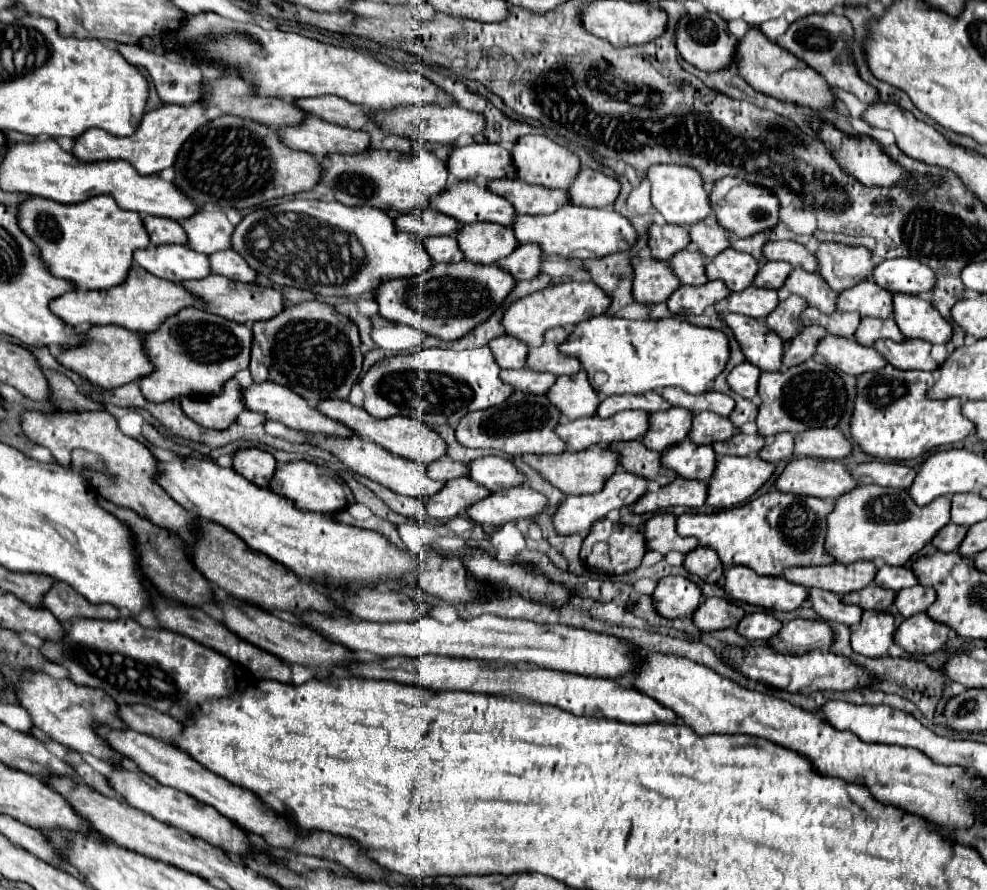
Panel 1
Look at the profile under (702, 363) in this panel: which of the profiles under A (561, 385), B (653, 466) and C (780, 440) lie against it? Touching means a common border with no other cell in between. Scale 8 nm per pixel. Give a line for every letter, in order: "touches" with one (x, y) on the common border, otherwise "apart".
A: touches (589, 382)
B: apart
C: apart

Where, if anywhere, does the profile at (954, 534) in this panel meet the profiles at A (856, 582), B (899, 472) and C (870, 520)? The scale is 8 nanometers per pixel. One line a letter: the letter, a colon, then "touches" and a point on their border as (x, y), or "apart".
A: apart
B: apart
C: touches (939, 530)

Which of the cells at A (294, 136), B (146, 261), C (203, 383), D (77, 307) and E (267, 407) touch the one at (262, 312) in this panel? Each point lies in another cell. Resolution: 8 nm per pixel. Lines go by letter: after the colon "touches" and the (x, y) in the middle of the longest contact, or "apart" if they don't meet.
A: apart
B: touches (195, 279)
C: touches (225, 317)
D: touches (192, 294)
E: apart

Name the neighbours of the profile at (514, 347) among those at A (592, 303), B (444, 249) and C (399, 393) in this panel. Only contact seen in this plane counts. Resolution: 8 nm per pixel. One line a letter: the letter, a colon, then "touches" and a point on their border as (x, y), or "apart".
A: touches (517, 339)
B: apart
C: touches (493, 357)

